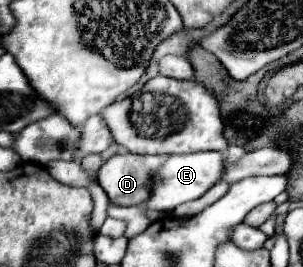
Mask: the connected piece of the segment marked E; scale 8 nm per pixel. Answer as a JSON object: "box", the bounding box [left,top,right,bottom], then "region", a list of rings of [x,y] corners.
{"box":[145,151,223,213],"region":[[[217,151],[171,155],[163,163],[163,167],[159,167],[159,173],[155,173],[151,197],[147,199],[145,207],[147,209],[159,209],[165,213],[173,211],[177,205],[201,197],[213,183],[219,181],[221,171],[223,171],[223,153],[217,153]]]}

